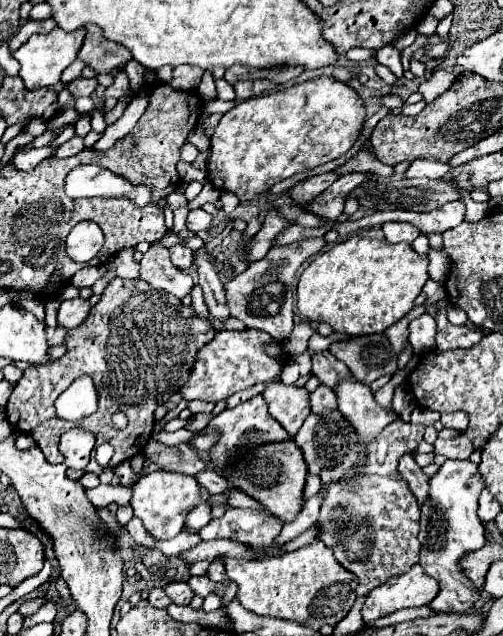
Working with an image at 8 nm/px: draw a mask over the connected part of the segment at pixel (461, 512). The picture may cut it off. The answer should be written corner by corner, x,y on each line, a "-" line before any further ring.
445,461
443,467
435,477
431,477
431,497
427,503
421,505
421,531
419,531
419,541
421,541
421,561
419,565
439,581
439,593
437,597
429,603
429,609
433,613
465,613
469,607
473,607
479,601
479,589
467,579
463,567
459,561
463,555
481,549
485,541
485,527
481,519
477,517
477,499
481,491
485,489
483,477
477,469
475,463
471,461

